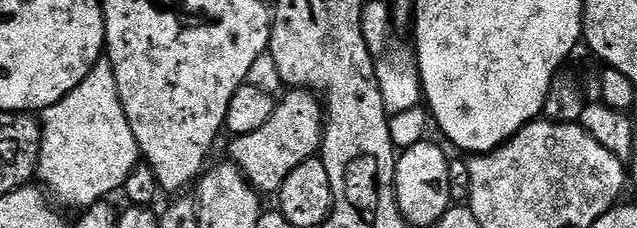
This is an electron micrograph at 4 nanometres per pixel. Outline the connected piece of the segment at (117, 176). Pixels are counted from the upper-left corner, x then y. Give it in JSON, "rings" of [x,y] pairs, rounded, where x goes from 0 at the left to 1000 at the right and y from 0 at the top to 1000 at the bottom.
{"rings":[[[168,259],[155,268],[100,434],[77,465],[68,496],[64,680],[57,772],[71,789],[69,825],[78,851],[83,842],[93,877],[104,882],[108,899],[127,899],[126,908],[138,908],[154,873],[170,868],[170,846],[177,846],[182,829],[185,842],[210,737],[209,671],[212,689],[217,667],[215,614],[209,601],[190,465],[174,276]]]}

